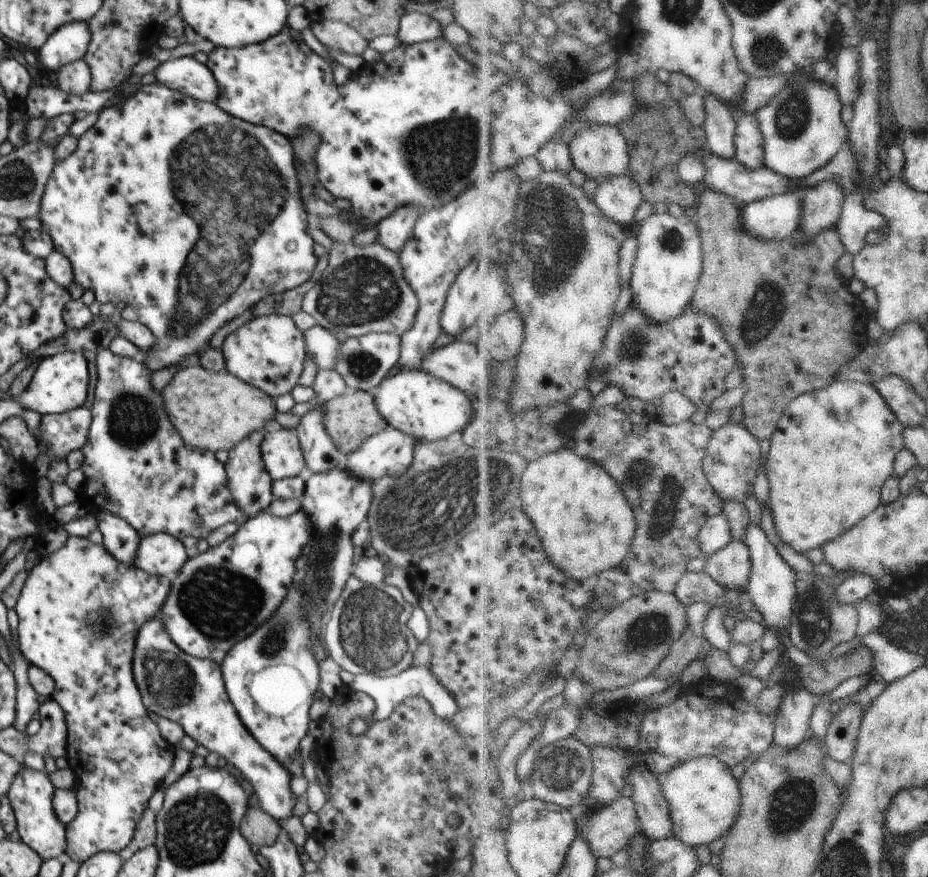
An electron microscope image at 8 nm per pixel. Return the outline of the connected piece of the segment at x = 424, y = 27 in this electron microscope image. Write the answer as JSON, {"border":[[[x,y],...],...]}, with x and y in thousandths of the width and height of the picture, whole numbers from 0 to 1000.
{"border":[[[438,14],[430,24],[428,42],[433,51],[446,51],[476,41],[476,30],[462,17]]]}

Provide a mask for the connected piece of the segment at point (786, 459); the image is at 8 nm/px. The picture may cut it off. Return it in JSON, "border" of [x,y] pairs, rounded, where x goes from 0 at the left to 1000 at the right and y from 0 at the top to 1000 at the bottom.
{"border":[[[901,434],[890,444],[876,446],[860,454],[847,468],[837,493],[832,498],[828,527],[831,548],[831,582],[842,616],[856,627],[869,632],[889,623],[949,579],[952,558],[964,540],[968,520],[975,513],[975,487],[957,457],[941,437]]]}

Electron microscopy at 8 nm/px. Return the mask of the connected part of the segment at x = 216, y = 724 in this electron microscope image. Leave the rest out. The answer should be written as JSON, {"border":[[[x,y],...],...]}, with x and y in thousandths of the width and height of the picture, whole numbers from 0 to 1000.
{"border":[[[172,698],[149,718],[142,767],[159,812],[194,826],[213,849],[239,862],[249,877],[269,892],[280,922],[295,936],[301,938],[316,929],[320,908],[313,900],[314,885],[261,827],[244,790],[238,759],[194,742],[183,729]]]}

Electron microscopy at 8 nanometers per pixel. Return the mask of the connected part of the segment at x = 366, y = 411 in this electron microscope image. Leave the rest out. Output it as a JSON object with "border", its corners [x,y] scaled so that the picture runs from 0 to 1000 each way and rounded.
{"border":[[[375,446],[347,460],[346,472],[350,493],[369,521],[384,514],[395,501],[418,488],[400,449],[391,446]]]}

